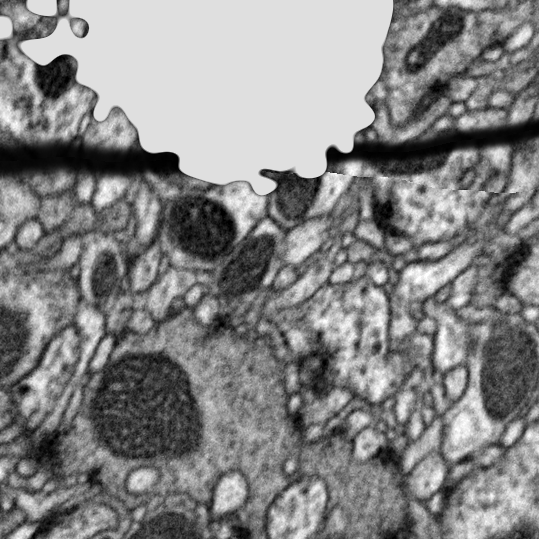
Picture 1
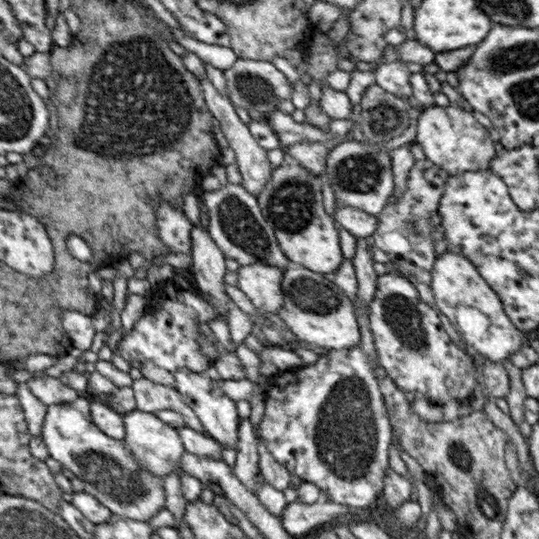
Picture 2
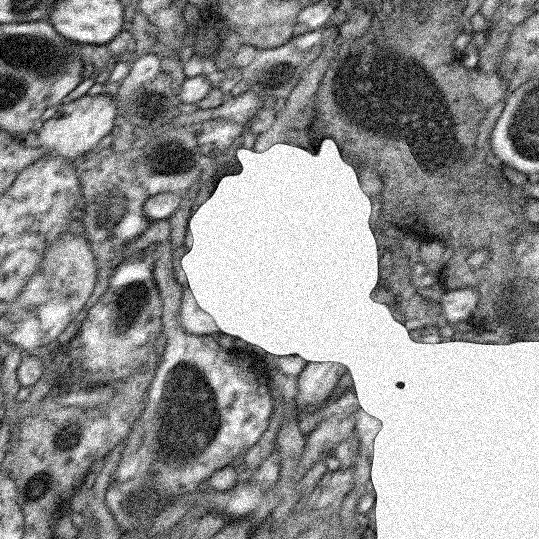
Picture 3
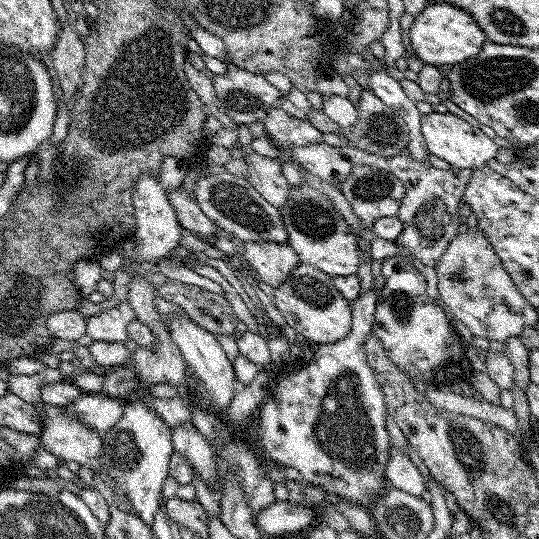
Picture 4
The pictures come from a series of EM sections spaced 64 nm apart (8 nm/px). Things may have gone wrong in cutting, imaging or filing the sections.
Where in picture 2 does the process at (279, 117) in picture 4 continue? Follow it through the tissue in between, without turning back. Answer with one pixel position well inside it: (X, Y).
(289, 132)

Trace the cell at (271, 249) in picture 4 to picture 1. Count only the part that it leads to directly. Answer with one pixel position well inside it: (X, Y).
(304, 241)

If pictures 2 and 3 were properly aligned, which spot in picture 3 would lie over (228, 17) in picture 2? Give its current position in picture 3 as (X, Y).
(294, 5)

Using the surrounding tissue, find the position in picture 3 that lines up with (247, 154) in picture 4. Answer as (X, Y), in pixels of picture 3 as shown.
(281, 132)

